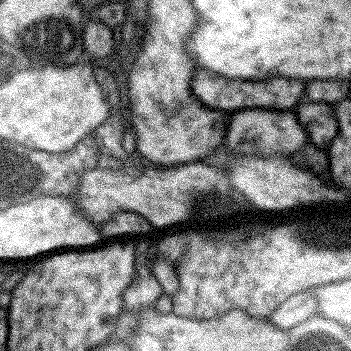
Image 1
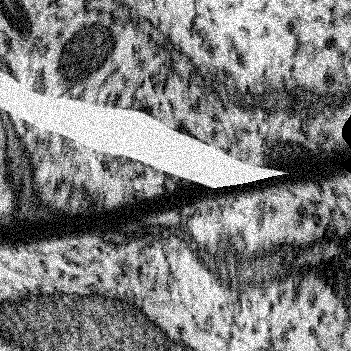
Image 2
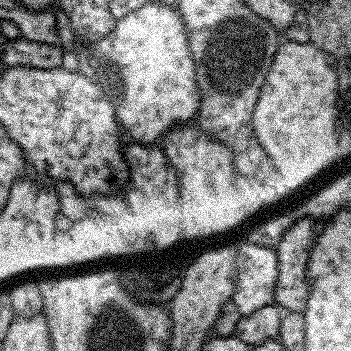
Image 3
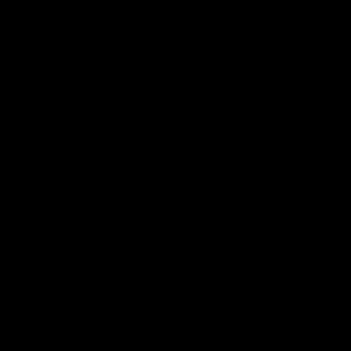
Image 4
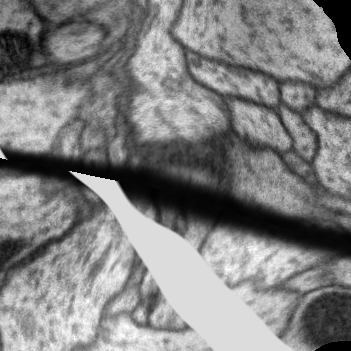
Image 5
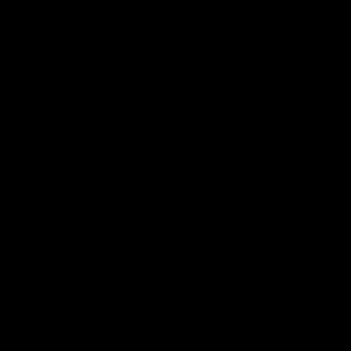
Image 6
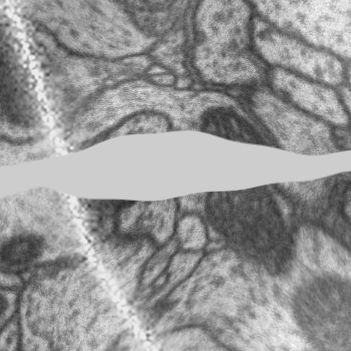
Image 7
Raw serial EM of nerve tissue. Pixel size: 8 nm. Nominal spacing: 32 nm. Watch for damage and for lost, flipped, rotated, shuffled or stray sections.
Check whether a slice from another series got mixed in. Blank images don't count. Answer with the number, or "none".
2

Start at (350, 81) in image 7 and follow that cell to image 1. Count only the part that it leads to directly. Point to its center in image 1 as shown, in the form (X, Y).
(334, 93)

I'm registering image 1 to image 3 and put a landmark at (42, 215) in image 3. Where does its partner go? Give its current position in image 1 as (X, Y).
(161, 326)

